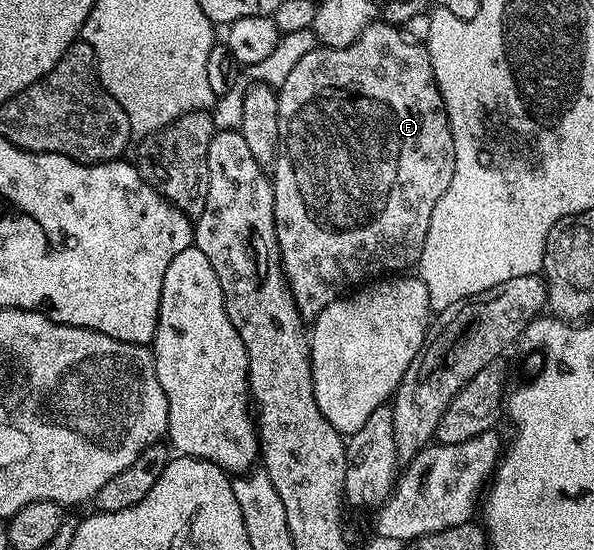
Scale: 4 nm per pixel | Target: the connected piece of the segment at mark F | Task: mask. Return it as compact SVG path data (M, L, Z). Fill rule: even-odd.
M378 20L371 24L356 41L352 44L348 44L348 48L336 48L335 50L315 48L312 52L308 52L308 56L304 56L304 60L300 60L300 64L296 64L296 68L292 68L292 72L288 72L288 80L284 80L284 84L277 87L278 111L280 112L280 132L278 133L278 157L274 159L272 167L272 185L274 188L274 227L276 228L278 250L282 253L283 275L287 285L290 286L290 294L294 298L294 303L296 304L299 314L301 314L303 319L306 320L317 318L320 312L324 312L324 308L329 302L335 302L337 298L343 297L345 290L342 289L344 289L345 286L354 288L359 284L365 283L367 280L373 279L375 276L386 276L391 272L409 271L406 269L408 269L413 262L415 265L415 263L421 259L424 240L428 236L428 224L432 220L432 212L436 208L440 196L444 196L444 192L448 192L448 184L452 184L452 172L454 171L454 165L456 164L454 145L452 144L452 132L450 131L450 121L446 115L446 105L442 103L442 94L438 91L438 85L434 79L434 73L432 72L430 54L427 52L423 43L414 41L413 38L403 33L399 27L398 31L396 27L389 26L388 23L382 21L383 20Z

